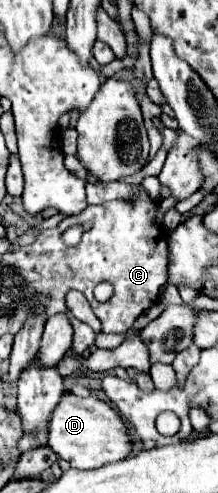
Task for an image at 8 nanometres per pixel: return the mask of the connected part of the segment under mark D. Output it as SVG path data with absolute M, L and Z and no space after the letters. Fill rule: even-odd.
M63 393L59 405L53 409L49 423L49 447L59 459L71 463L73 469L95 469L111 461L125 459L131 451L131 439L121 417L97 397L77 397Z

